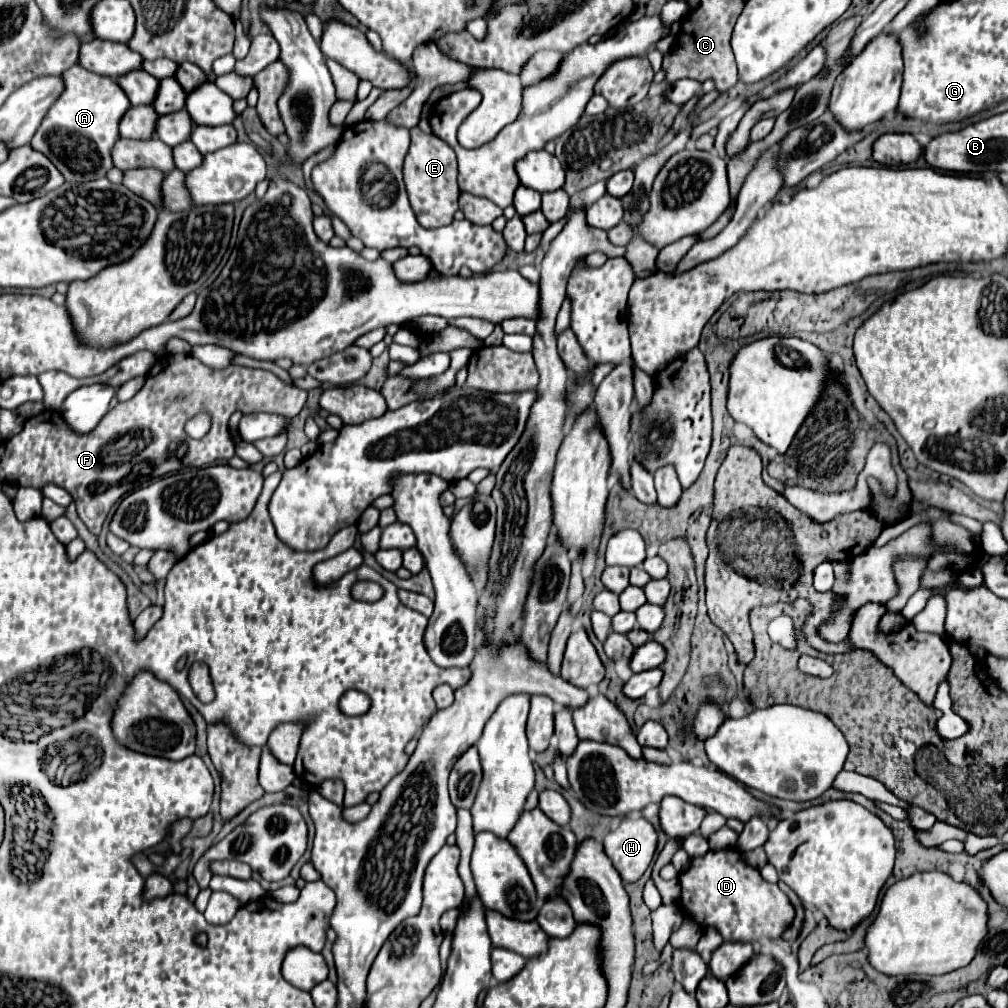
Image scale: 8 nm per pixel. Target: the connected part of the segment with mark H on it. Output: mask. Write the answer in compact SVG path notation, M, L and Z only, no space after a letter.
M624 818L620 826L614 832L606 834L604 838L604 852L612 860L614 868L618 870L624 882L636 882L646 872L646 868L652 862L654 850L656 850L656 830L646 818Z

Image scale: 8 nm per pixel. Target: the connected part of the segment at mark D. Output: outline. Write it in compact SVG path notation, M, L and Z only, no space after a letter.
M736 848L728 850L710 850L700 858L690 862L690 868L680 874L680 906L692 916L700 926L714 926L720 930L726 942L752 942L756 938L778 938L794 918L794 908L788 896L778 888L778 884L770 884L762 880L760 872L746 862L742 862L740 852Z

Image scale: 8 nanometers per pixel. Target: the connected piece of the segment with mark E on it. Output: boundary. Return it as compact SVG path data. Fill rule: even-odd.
M412 128L412 144L404 160L404 182L410 206L424 228L440 228L448 226L454 220L454 212L458 210L460 188L456 184L458 166L454 150L442 142L434 134L426 134L420 128Z

